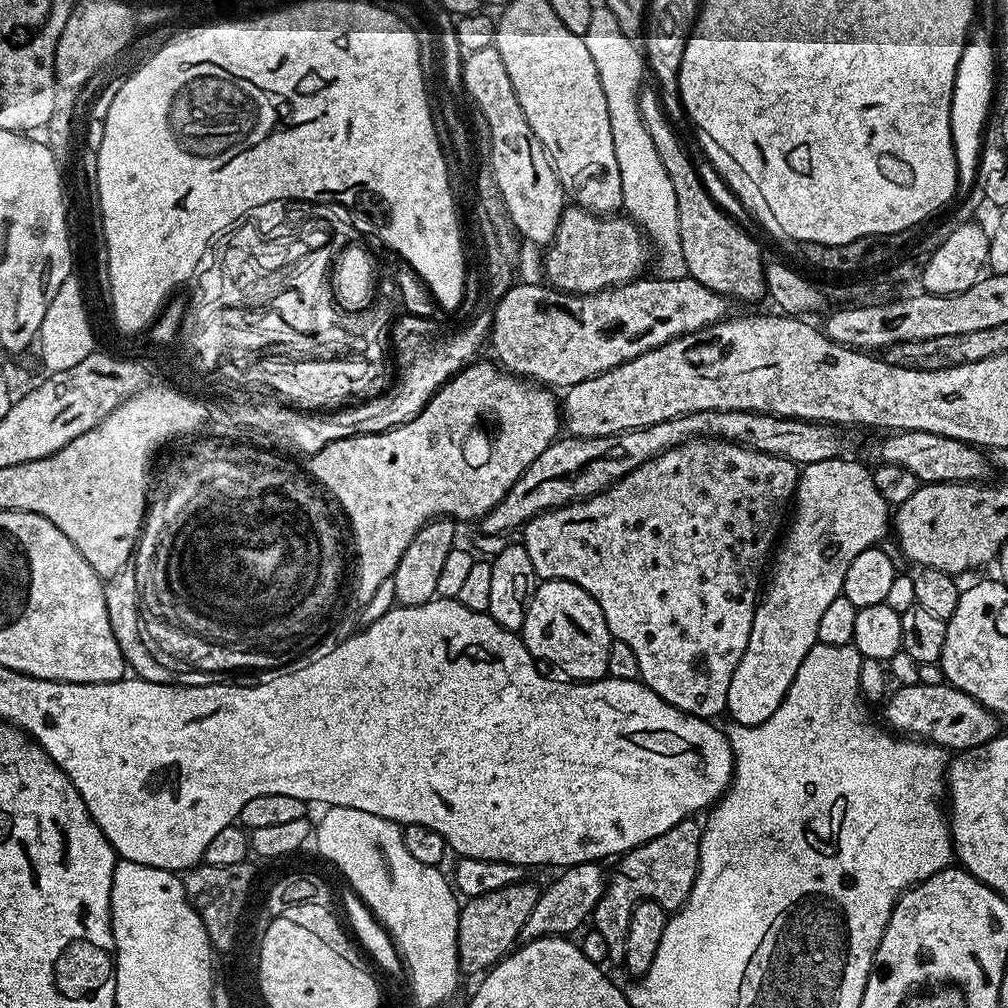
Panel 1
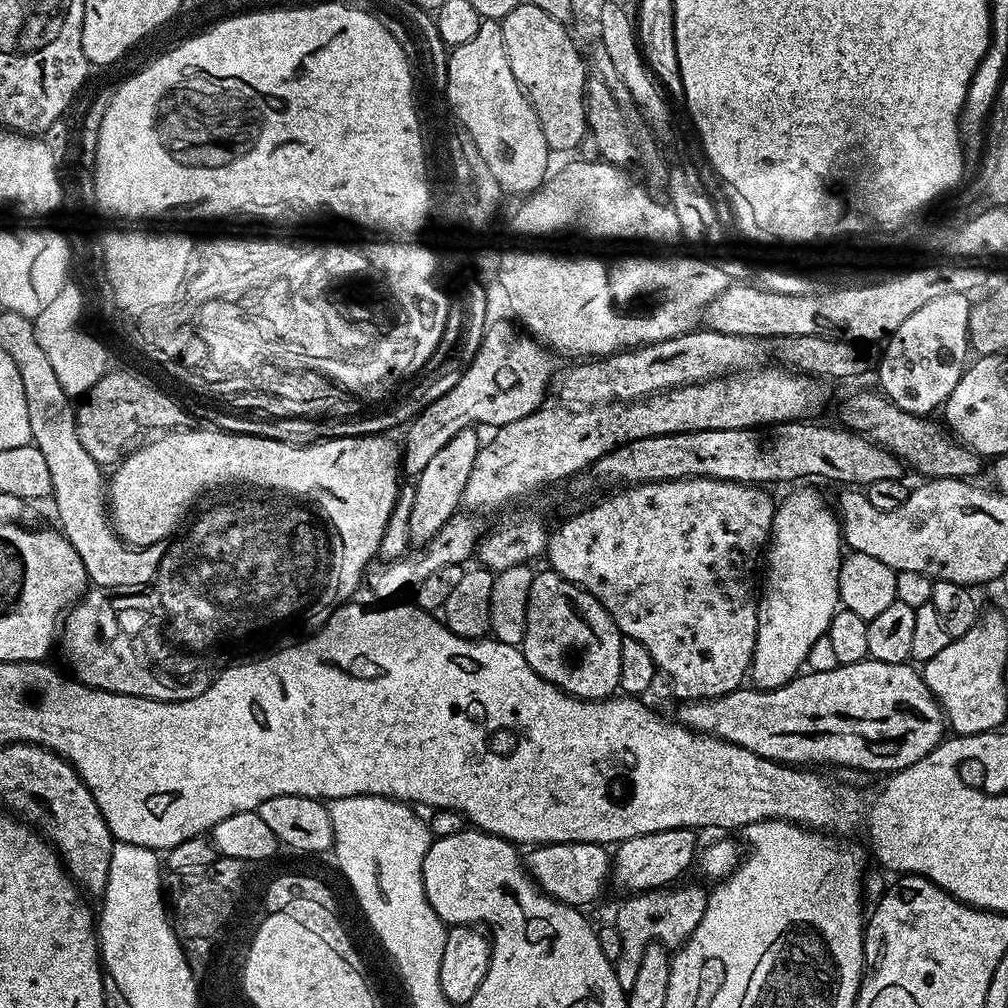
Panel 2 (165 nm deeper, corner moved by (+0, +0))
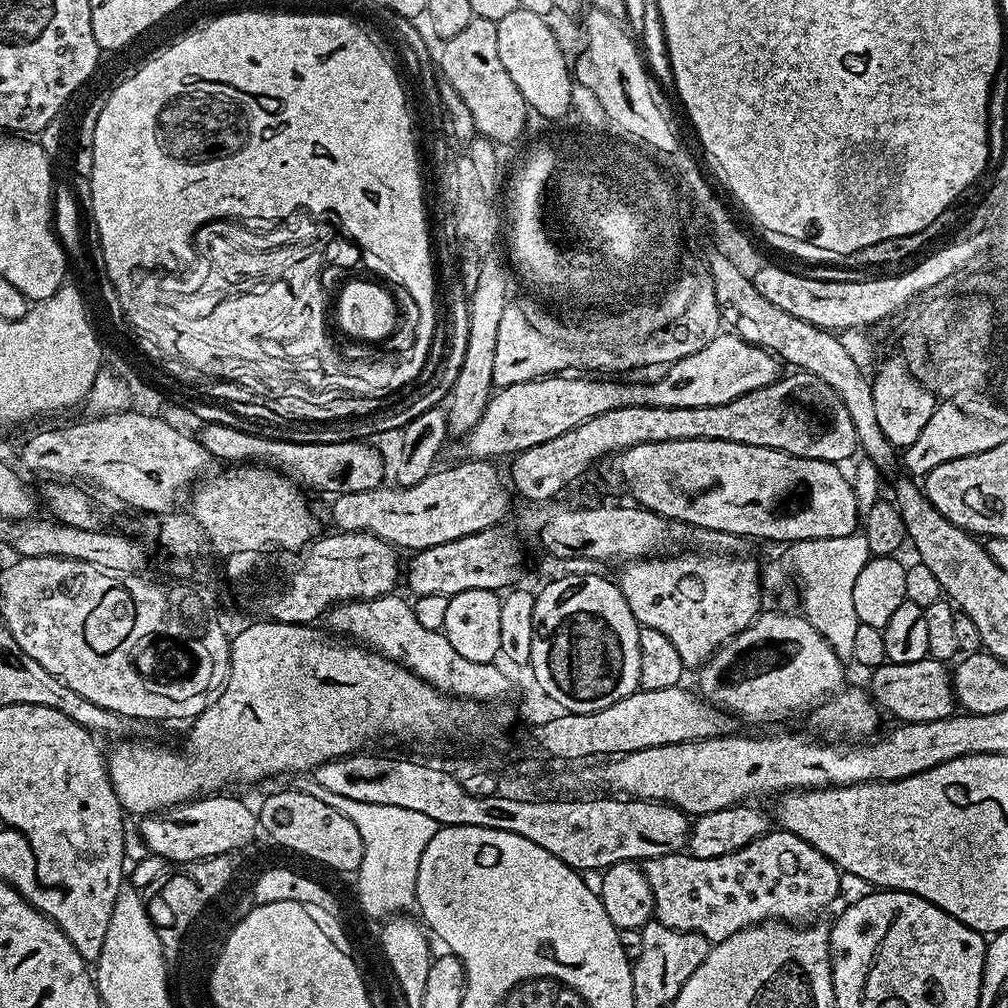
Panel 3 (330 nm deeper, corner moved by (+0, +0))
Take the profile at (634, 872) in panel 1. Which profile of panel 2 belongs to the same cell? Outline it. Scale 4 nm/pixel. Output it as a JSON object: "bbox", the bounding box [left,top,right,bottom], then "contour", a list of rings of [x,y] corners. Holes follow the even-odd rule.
{"bbox":[614,884,710,992],"contour":[[[683,884],[657,888],[654,894],[640,894],[625,899],[628,901],[621,906],[620,917],[616,920],[621,932],[620,953],[614,956],[614,967],[618,986],[622,986],[624,992],[634,986],[646,946],[657,943],[669,950],[676,950],[692,937],[694,930],[698,930],[698,922],[702,922],[702,914],[706,914],[710,892],[700,884]]]}

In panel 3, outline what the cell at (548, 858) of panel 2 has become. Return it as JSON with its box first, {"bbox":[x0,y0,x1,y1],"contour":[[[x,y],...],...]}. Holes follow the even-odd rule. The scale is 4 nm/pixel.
{"bbox":[643,830,842,942],"contour":[[[769,830],[745,848],[714,858],[698,858],[691,854],[671,852],[653,860],[643,861],[644,877],[652,891],[654,919],[662,926],[697,932],[709,942],[719,942],[738,934],[743,928],[773,919],[793,926],[808,926],[836,900],[840,892],[842,873],[830,858],[826,858],[810,842],[798,834],[783,830]]]}

